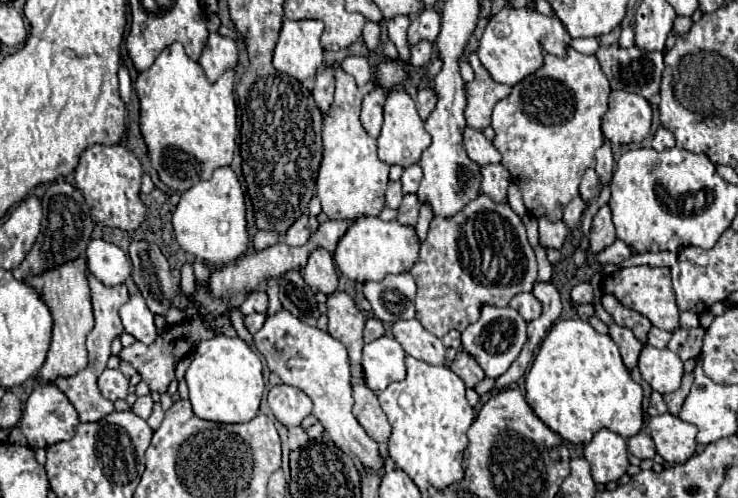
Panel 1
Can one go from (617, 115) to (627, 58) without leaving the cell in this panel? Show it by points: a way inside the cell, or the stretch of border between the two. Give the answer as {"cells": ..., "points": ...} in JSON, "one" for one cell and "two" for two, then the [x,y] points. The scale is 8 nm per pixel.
{"cells":"two","points":[[612,90],[623,90],[631,93],[636,93],[637,95],[642,95],[643,97],[645,97],[645,99],[651,100]]}

